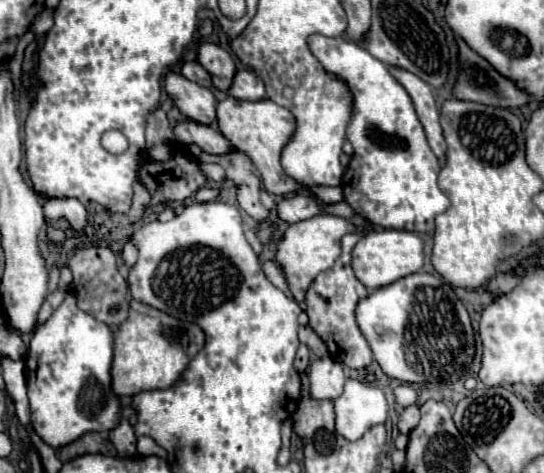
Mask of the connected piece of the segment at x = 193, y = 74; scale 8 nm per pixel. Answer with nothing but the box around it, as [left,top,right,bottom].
[181,61,211,87]

